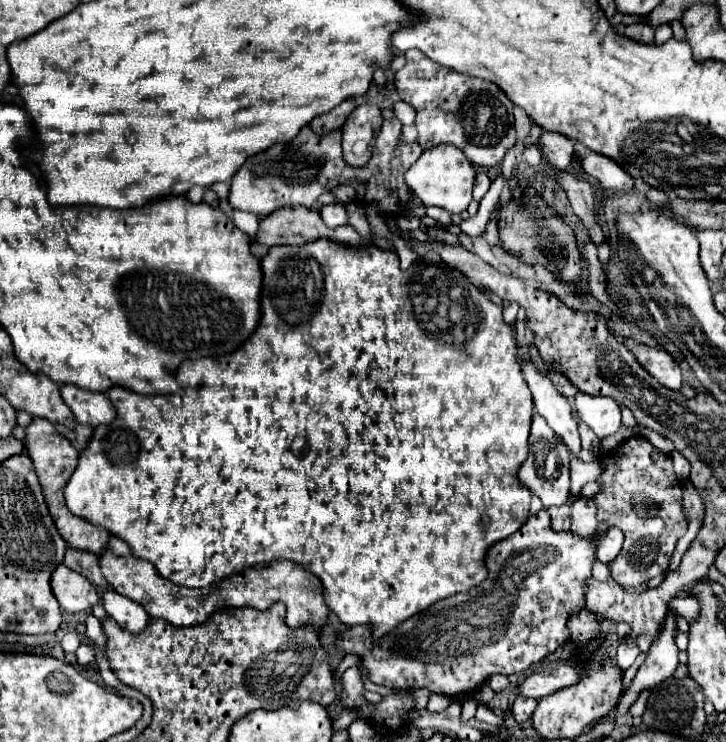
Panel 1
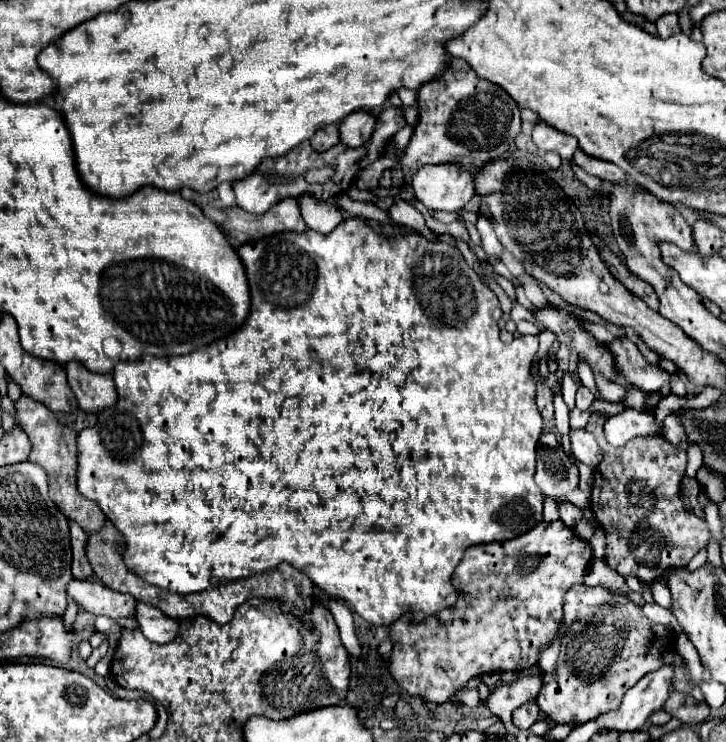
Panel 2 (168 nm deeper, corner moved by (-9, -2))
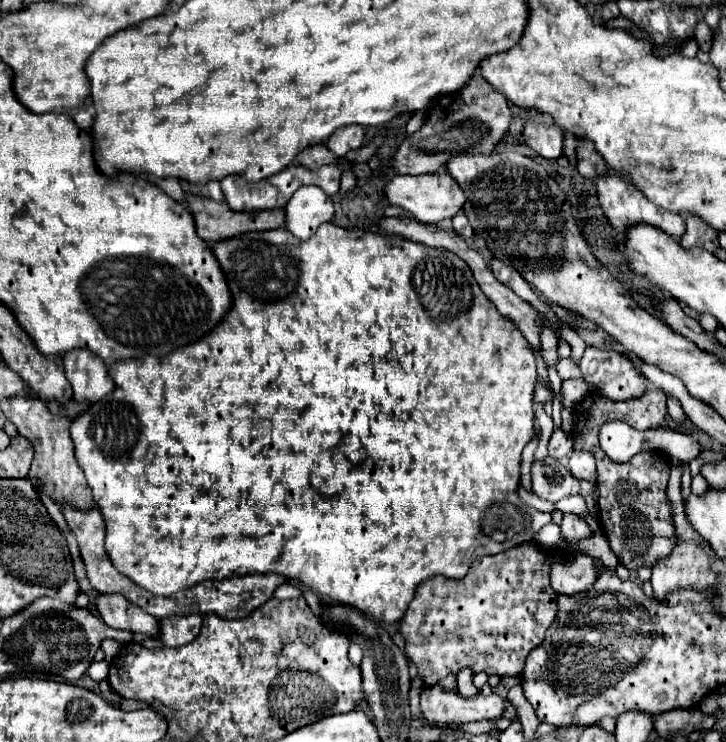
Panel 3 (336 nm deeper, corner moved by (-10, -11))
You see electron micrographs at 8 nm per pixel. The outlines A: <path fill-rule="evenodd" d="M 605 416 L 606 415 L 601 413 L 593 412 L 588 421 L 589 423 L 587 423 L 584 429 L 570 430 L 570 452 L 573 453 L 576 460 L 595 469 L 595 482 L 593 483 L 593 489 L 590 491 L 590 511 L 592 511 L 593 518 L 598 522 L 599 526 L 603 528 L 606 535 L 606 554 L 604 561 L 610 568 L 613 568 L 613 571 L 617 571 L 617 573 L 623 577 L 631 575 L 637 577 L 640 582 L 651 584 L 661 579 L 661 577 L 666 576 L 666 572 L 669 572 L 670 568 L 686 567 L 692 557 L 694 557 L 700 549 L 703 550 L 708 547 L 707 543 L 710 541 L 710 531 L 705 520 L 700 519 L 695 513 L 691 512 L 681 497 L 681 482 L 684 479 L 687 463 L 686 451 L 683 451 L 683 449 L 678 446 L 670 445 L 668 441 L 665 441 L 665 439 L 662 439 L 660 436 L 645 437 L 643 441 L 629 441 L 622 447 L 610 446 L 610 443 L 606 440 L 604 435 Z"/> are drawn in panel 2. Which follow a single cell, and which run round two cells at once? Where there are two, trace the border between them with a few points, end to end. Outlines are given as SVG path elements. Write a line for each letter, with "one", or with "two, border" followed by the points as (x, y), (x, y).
A: two, border (584, 429), (594, 437), (601, 452), (601, 459), (595, 469)

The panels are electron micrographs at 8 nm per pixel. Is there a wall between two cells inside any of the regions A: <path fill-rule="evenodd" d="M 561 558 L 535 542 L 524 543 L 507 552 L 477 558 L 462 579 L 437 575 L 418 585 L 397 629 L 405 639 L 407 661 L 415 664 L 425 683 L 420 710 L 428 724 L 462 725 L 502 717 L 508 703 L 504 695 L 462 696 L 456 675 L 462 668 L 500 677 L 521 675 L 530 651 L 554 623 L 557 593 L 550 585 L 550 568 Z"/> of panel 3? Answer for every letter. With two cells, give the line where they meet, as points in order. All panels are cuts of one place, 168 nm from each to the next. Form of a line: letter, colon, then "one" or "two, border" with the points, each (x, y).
A: two, border (455, 675), (450, 674), (430, 686), (424, 686)

